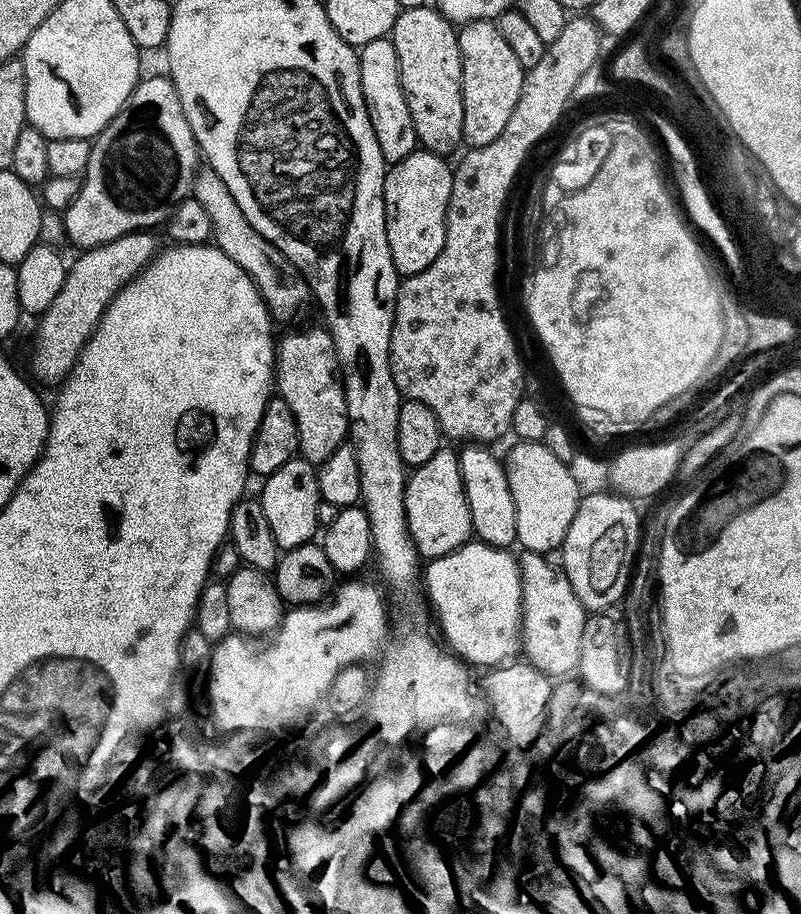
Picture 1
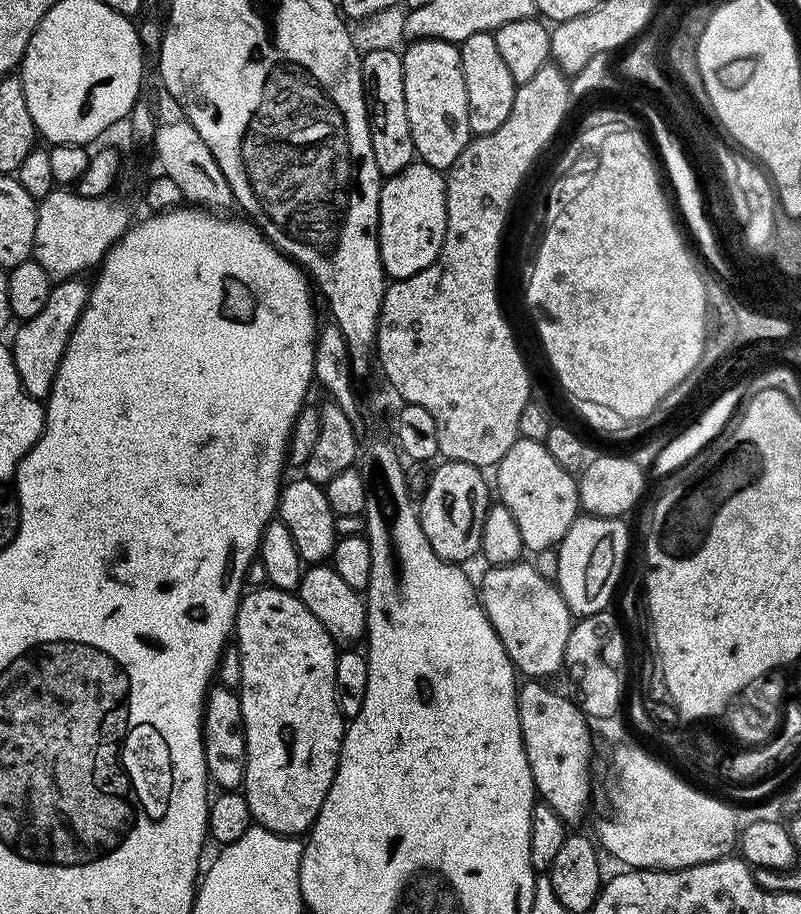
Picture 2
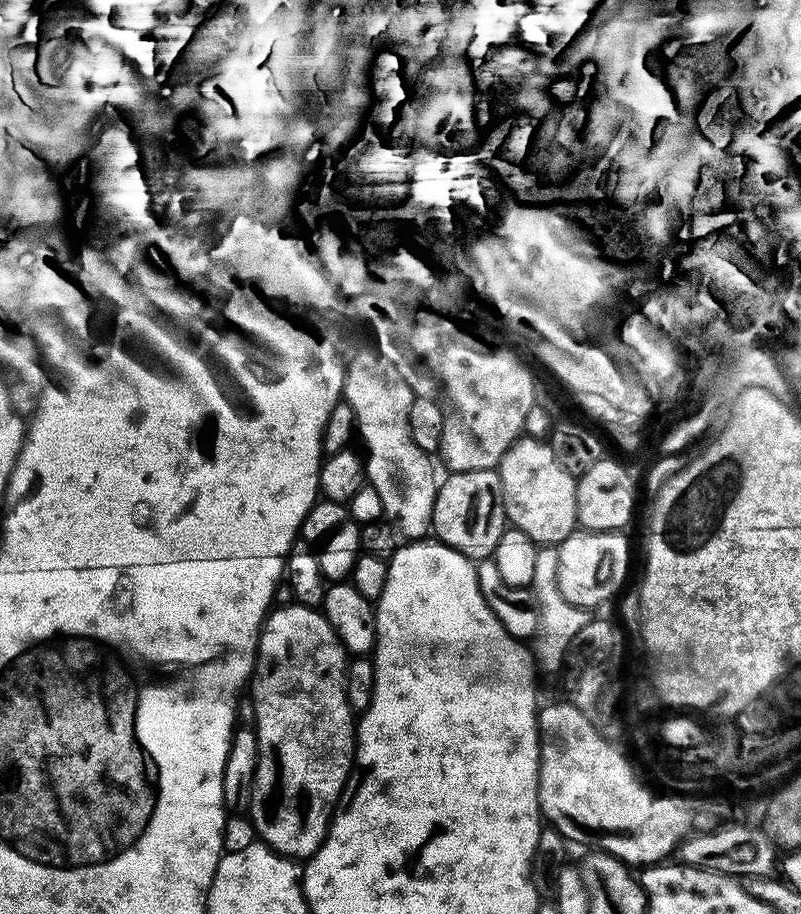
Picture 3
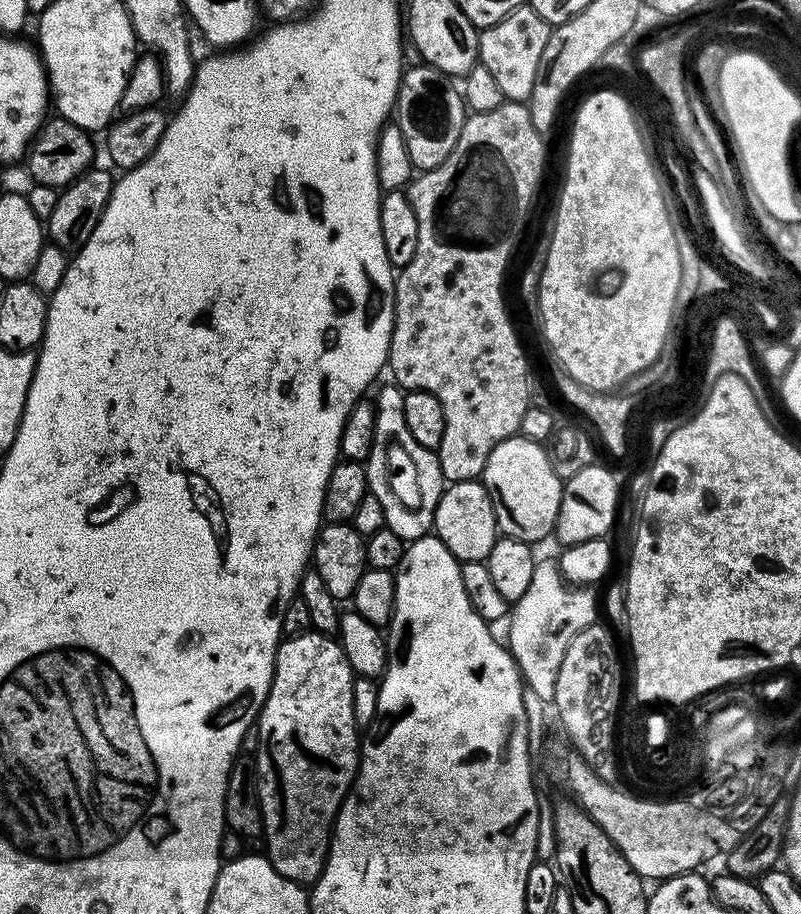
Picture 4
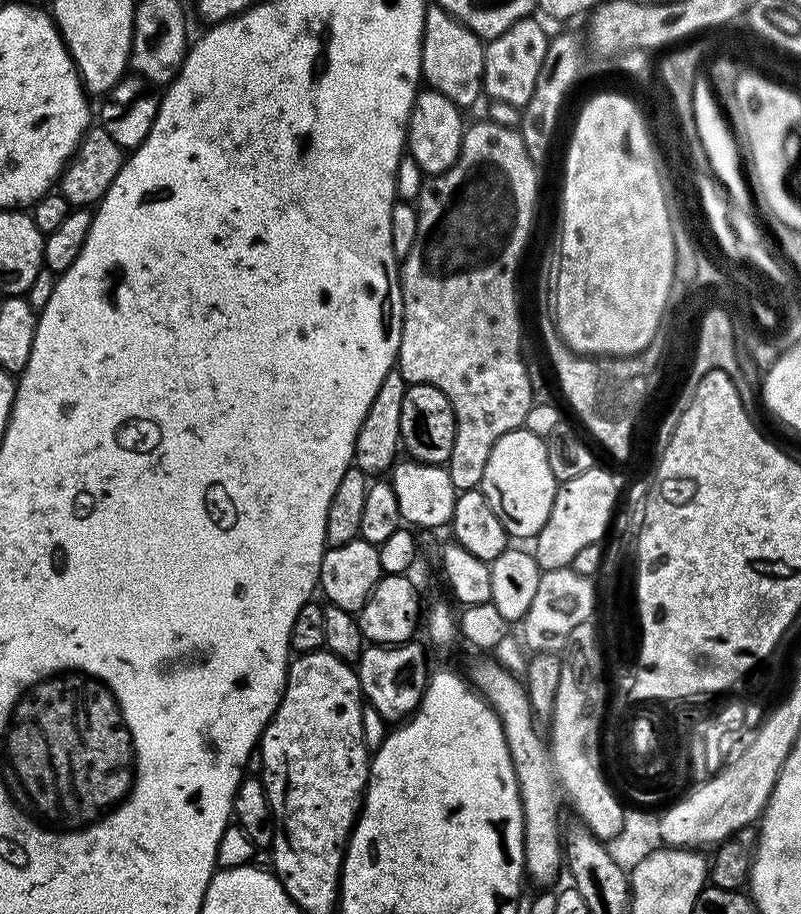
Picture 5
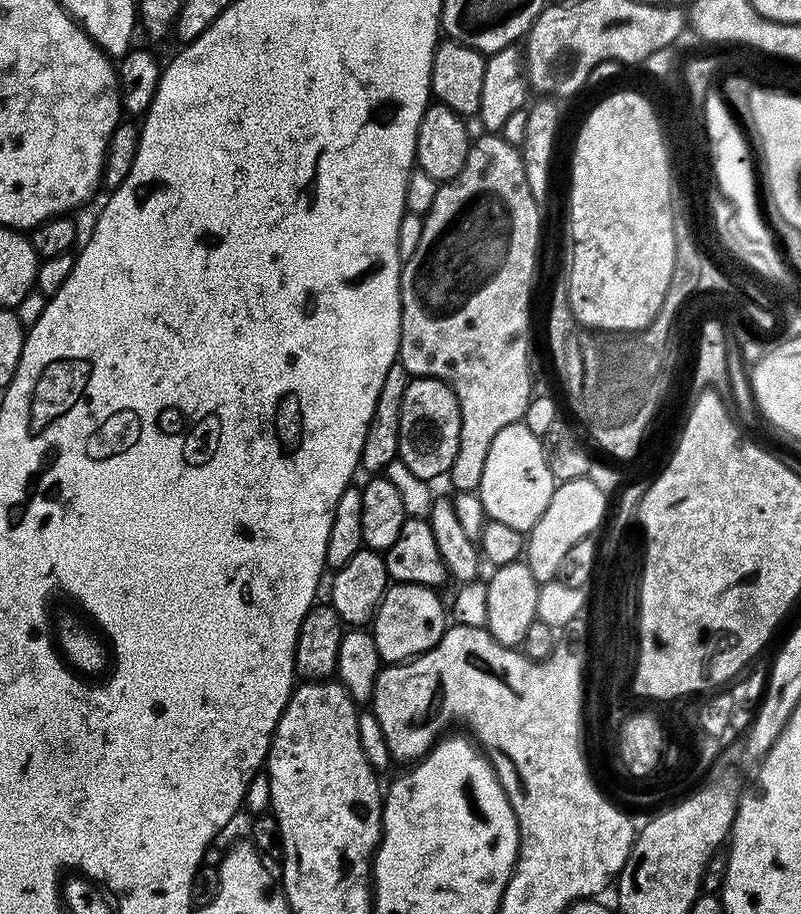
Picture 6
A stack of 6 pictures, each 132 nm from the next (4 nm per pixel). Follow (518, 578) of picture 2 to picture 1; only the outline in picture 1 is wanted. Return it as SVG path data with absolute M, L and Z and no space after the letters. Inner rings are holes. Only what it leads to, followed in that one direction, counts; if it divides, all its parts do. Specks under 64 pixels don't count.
M521 551L518 556L520 565L520 589L522 590L522 606L520 607L520 631L522 633L522 652L527 663L533 664L539 672L545 672L549 678L564 678L567 672L575 673L580 667L582 654L582 630L586 609L574 594L574 586L566 578L559 567L551 564L547 555L538 552Z

